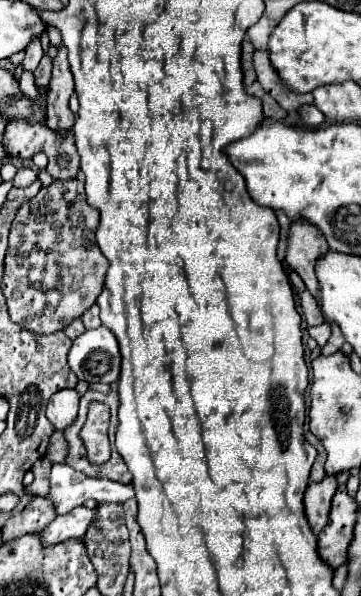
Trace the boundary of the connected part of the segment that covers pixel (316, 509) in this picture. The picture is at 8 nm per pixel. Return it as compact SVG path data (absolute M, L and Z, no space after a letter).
M326 475L320 483L310 483L304 493L306 517L308 517L308 523L316 535L328 523L328 511L330 511L330 503L336 493L336 487L338 487L336 477Z

